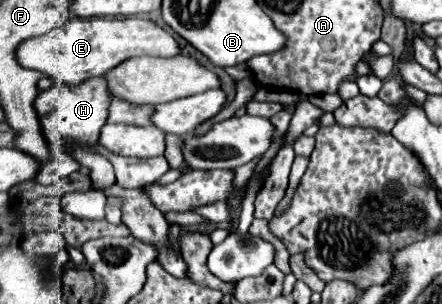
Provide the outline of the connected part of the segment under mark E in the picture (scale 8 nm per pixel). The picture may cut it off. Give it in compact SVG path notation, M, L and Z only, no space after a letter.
M72 17L62 27L52 29L44 37L34 37L18 49L18 61L26 69L36 69L50 75L54 81L64 85L80 85L90 77L102 77L122 61L138 55L174 57L180 53L176 39L160 25L138 19L78 19Z

